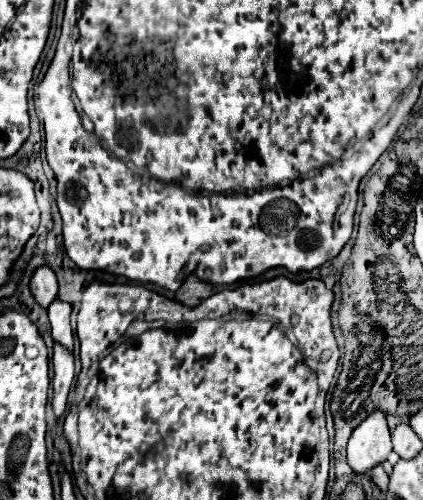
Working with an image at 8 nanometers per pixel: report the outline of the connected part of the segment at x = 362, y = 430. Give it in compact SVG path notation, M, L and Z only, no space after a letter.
M374 410L360 426L354 428L348 440L348 464L354 472L368 472L382 464L390 450L392 444L386 414L382 410Z

